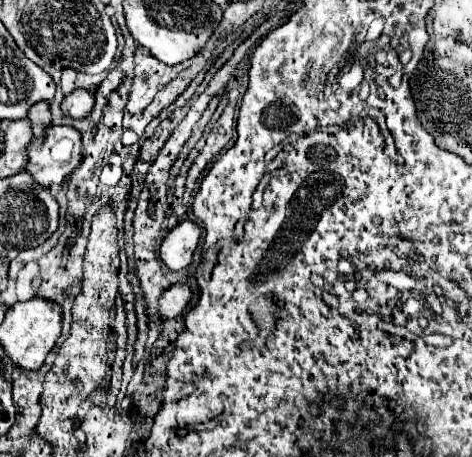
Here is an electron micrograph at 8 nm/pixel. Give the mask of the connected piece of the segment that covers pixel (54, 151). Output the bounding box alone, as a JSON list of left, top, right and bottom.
[27,127,81,187]

